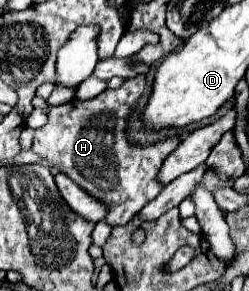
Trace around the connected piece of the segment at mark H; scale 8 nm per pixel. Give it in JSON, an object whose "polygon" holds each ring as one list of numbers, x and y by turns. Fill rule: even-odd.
{"polygon":[[145,76,127,78,117,90,107,88,91,100,73,98,67,104,49,108,49,122,35,130,33,152,43,156,51,168,61,170,91,196,109,204,107,224,125,226,149,200,153,200,161,184,157,182,159,168,167,154,179,146,179,138,169,138,153,146,131,146,125,136,127,114,137,104,145,90],[107,170,115,170,113,184,107,176],[117,194,117,198,109,196]]}

